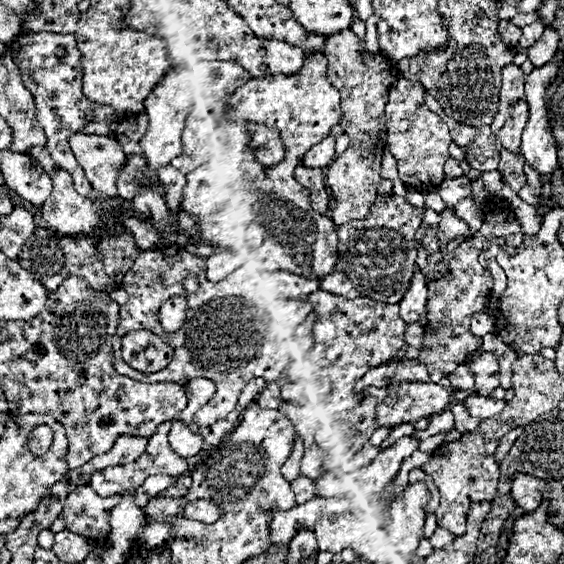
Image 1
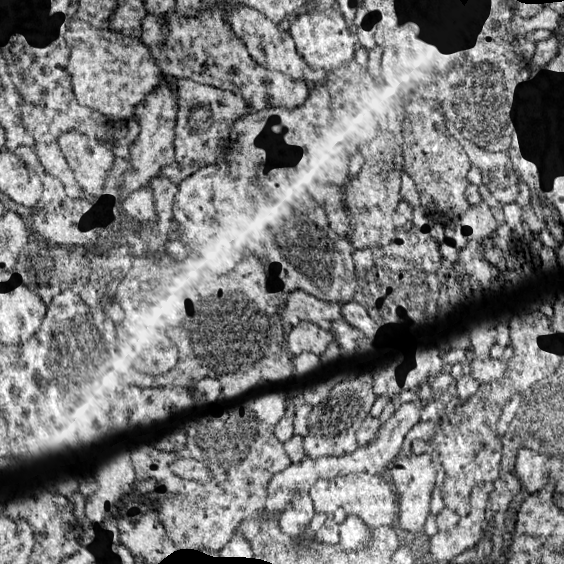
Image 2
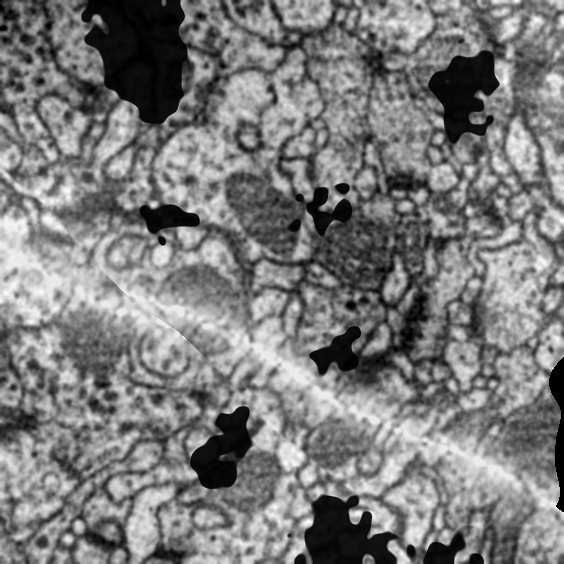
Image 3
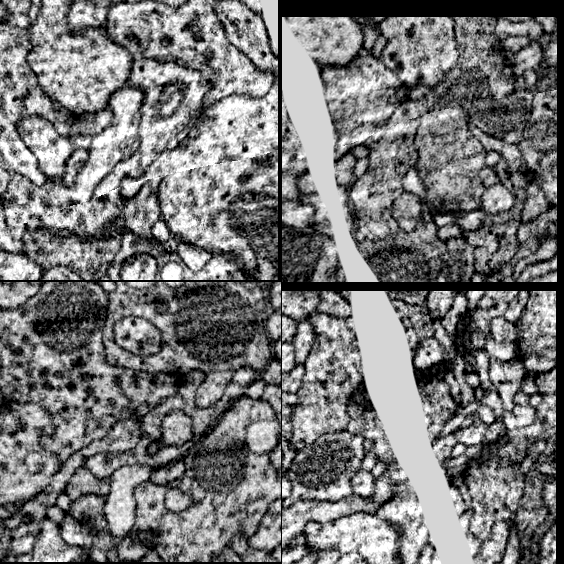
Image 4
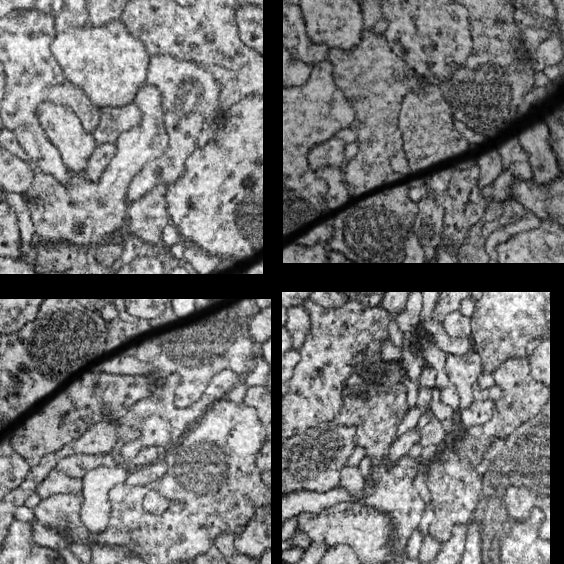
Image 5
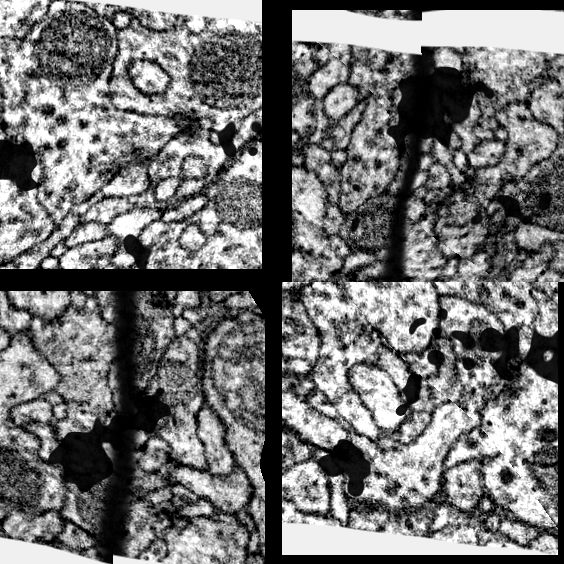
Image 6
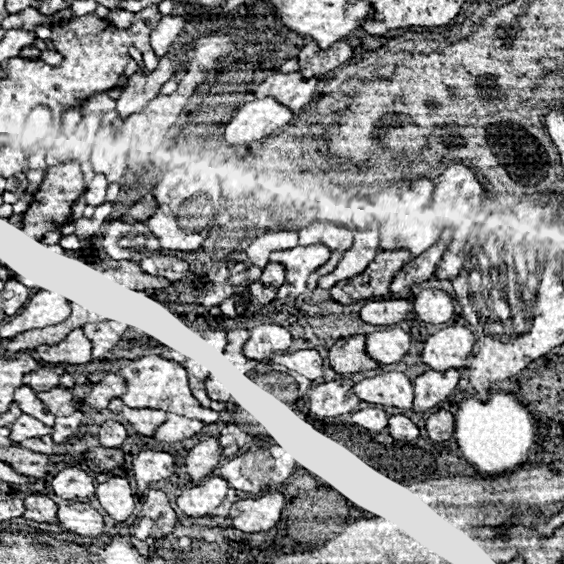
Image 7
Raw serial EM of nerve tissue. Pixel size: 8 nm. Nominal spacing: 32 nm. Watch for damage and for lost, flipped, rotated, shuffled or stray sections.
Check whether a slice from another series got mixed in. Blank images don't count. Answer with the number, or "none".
7

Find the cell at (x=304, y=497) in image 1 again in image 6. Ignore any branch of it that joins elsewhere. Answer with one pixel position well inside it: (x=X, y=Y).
(x=340, y=246)

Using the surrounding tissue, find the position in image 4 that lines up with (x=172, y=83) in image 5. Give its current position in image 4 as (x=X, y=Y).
(x=155, y=84)

